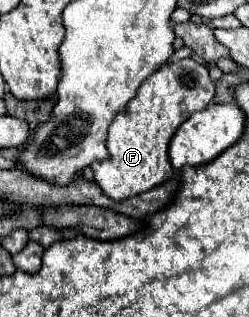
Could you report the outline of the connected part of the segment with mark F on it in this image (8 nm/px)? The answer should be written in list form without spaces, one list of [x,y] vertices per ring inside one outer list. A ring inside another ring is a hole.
[[[193,58],[165,64],[151,74],[141,84],[137,96],[123,112],[117,112],[115,120],[111,122],[107,136],[109,158],[91,166],[95,182],[101,186],[101,190],[109,198],[121,200],[151,190],[173,176],[173,166],[167,156],[169,140],[193,112],[205,110],[213,102],[213,96],[215,82],[209,78],[207,68],[197,64]]]

